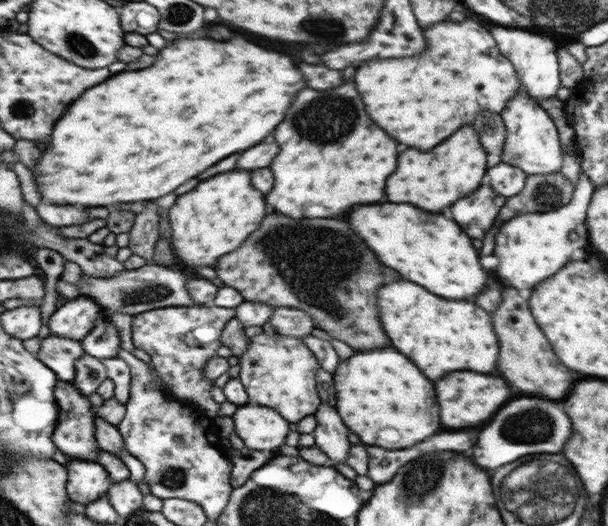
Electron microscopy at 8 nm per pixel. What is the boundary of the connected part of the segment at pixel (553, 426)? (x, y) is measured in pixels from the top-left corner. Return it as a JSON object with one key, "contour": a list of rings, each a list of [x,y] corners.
{"contour":[[[519,398],[513,400],[511,406],[503,406],[503,410],[499,410],[499,414],[495,414],[495,418],[479,432],[477,442],[471,446],[471,460],[477,466],[483,466],[483,470],[493,470],[499,468],[511,460],[517,460],[525,454],[547,453],[556,455],[561,450],[563,442],[569,438],[569,418],[565,416],[565,412],[561,410],[559,404],[555,402],[547,402],[547,400],[539,400],[539,398]]]}

